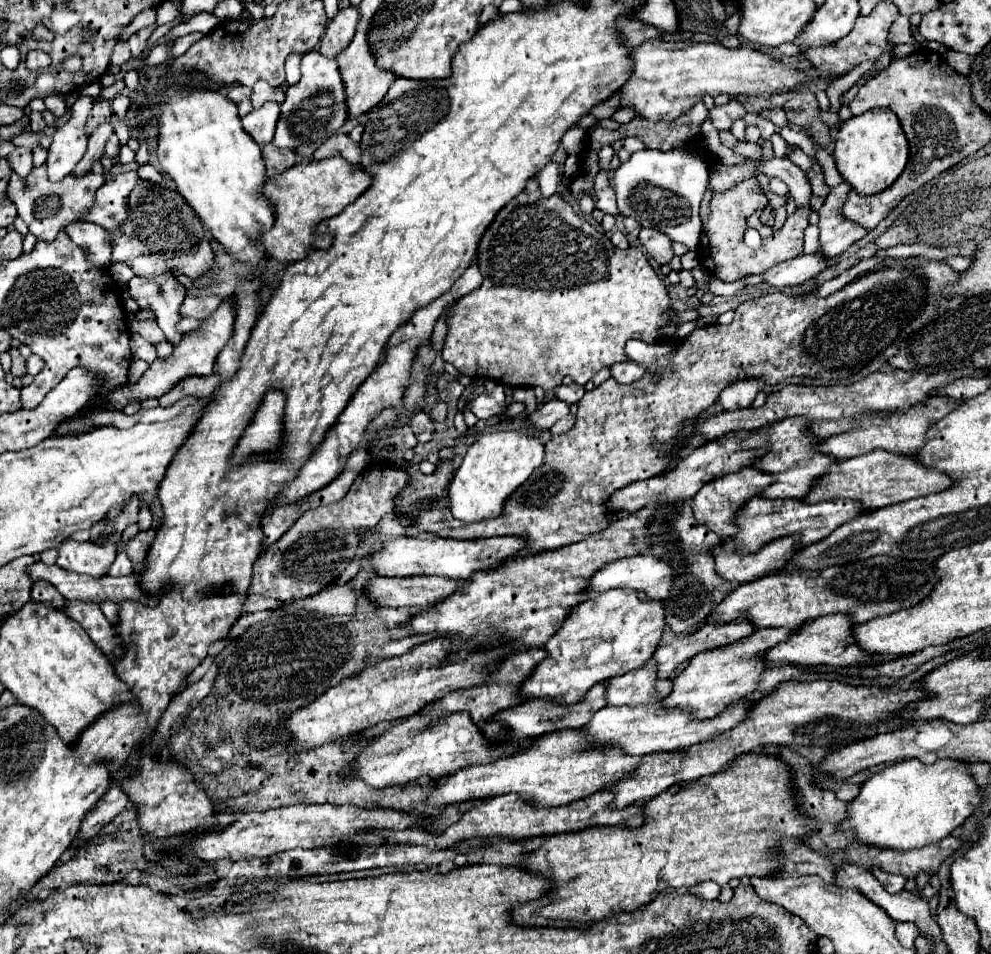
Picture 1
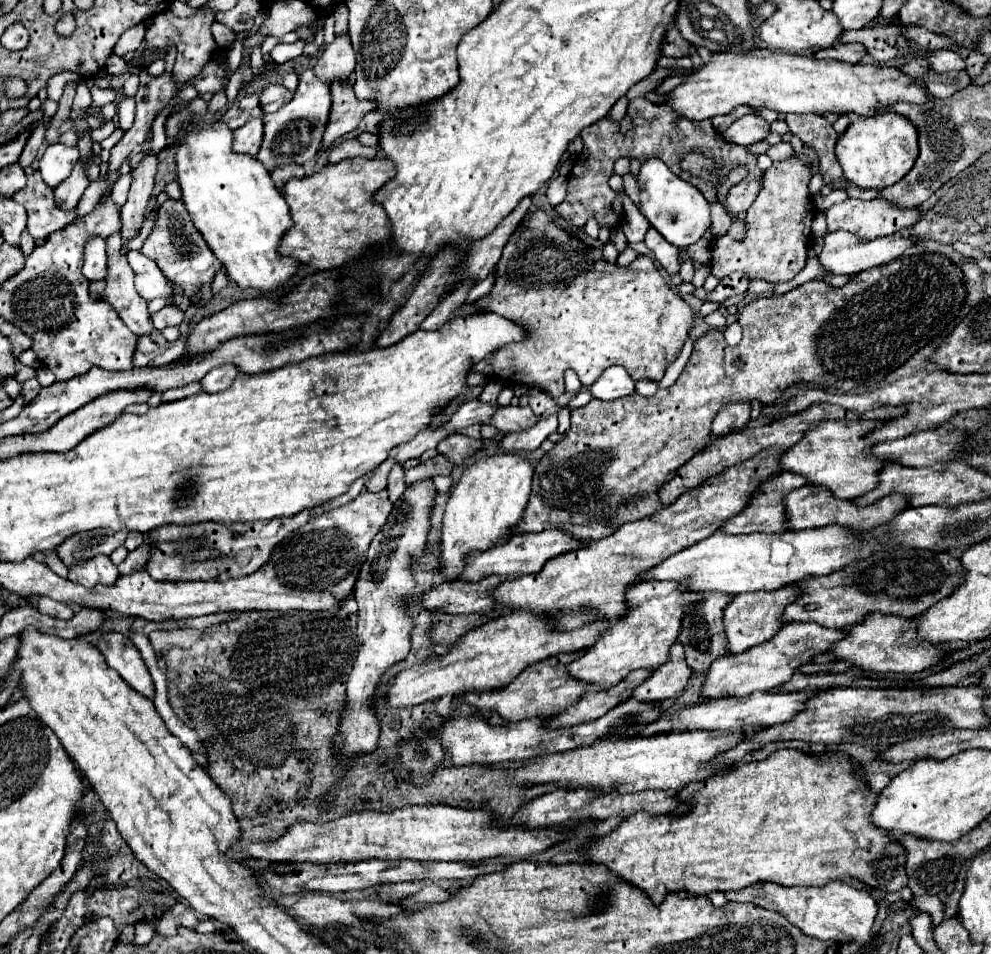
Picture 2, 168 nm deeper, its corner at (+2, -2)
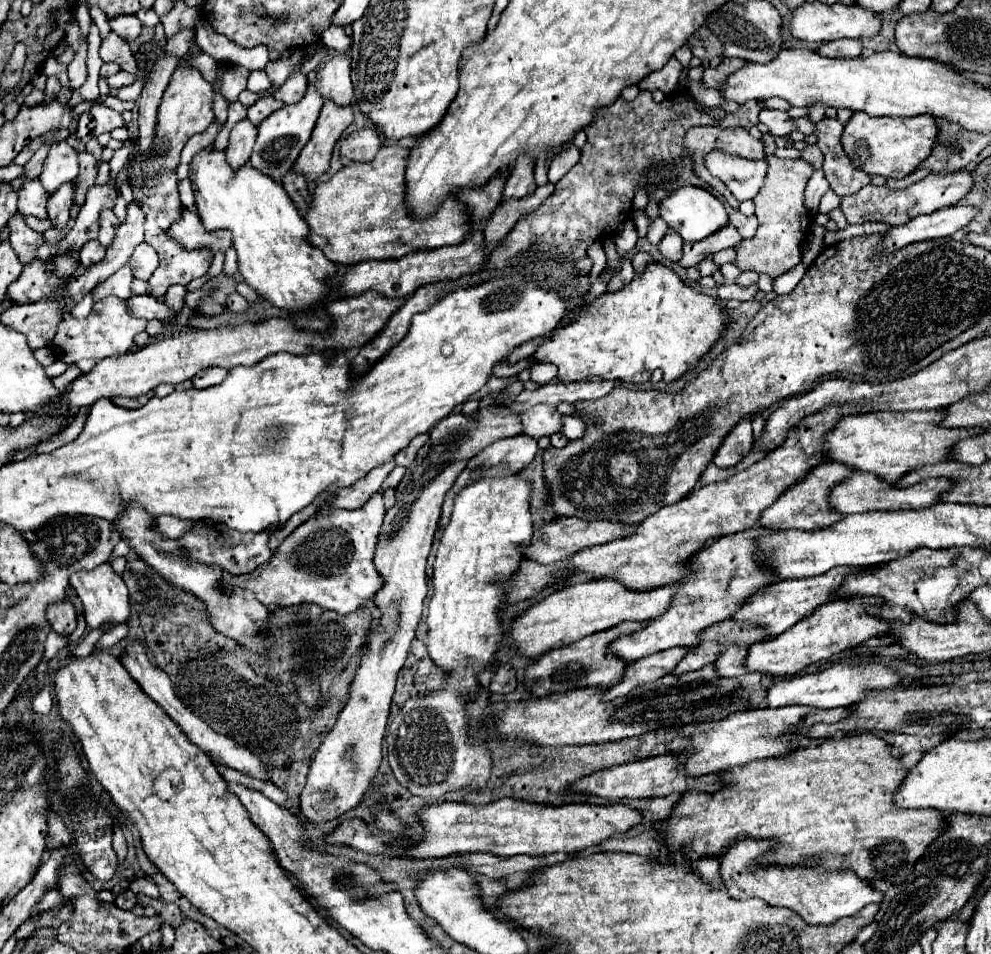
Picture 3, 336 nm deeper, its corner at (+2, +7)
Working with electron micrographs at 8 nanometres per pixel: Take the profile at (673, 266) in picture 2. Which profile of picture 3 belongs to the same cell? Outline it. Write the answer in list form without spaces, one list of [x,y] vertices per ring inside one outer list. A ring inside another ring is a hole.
[[[669,229],[667,235],[663,237],[663,241],[659,243],[659,251],[669,261],[679,261],[681,253],[683,253],[683,239],[681,239],[681,235],[675,229]]]

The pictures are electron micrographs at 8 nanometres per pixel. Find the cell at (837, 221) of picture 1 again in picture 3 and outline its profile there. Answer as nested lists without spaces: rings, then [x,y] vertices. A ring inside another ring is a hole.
[[[965,169],[957,171],[943,171],[943,173],[931,173],[923,181],[913,183],[905,189],[889,189],[889,187],[875,187],[867,185],[859,193],[845,197],[841,201],[841,211],[847,217],[847,223],[867,223],[867,221],[883,221],[891,225],[905,225],[907,221],[935,213],[943,207],[957,205],[969,191],[973,189],[973,177]]]

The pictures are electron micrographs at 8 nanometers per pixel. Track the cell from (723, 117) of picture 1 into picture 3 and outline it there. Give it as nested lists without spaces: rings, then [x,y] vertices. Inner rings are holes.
[[[763,109],[759,113],[759,121],[763,125],[769,127],[769,131],[777,137],[785,137],[789,133],[793,133],[797,127],[795,127],[795,119],[789,117],[785,111],[771,111],[771,109]]]

